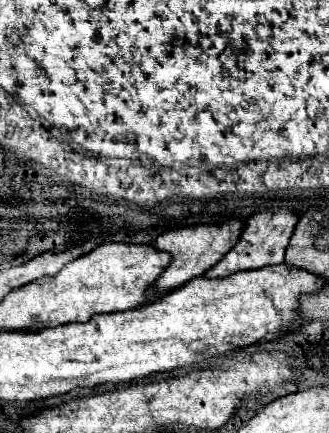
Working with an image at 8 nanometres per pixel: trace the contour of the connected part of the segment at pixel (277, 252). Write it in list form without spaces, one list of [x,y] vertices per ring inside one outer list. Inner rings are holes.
[[[268,209],[268,211],[260,211],[260,213],[252,215],[244,225],[238,243],[228,251],[228,255],[220,263],[216,263],[206,273],[206,277],[228,277],[236,271],[244,271],[250,267],[266,267],[266,265],[282,263],[284,251],[286,251],[286,245],[290,241],[296,221],[298,221],[298,217],[286,209]]]

